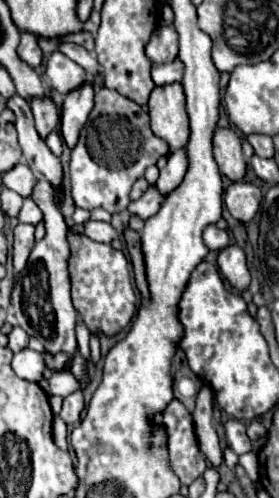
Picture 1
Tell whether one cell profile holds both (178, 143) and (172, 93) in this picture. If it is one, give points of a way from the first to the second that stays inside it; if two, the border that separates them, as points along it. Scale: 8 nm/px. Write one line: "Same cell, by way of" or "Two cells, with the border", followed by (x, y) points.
Same cell, by way of (172, 130)

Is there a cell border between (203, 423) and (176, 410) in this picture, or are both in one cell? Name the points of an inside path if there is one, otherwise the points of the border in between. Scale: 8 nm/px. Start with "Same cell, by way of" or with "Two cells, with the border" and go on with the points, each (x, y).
Two cells, with the border (192, 414), (198, 445), (200, 451), (205, 455), (205, 458), (207, 459), (208, 463)

